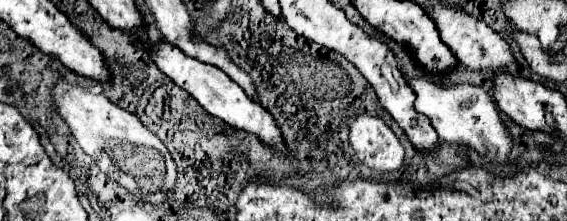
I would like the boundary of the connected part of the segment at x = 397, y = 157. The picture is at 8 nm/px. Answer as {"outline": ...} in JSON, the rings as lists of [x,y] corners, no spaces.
{"outline":[[[357,115],[349,123],[349,143],[367,167],[395,171],[403,165],[405,149],[395,133],[377,115]]]}

